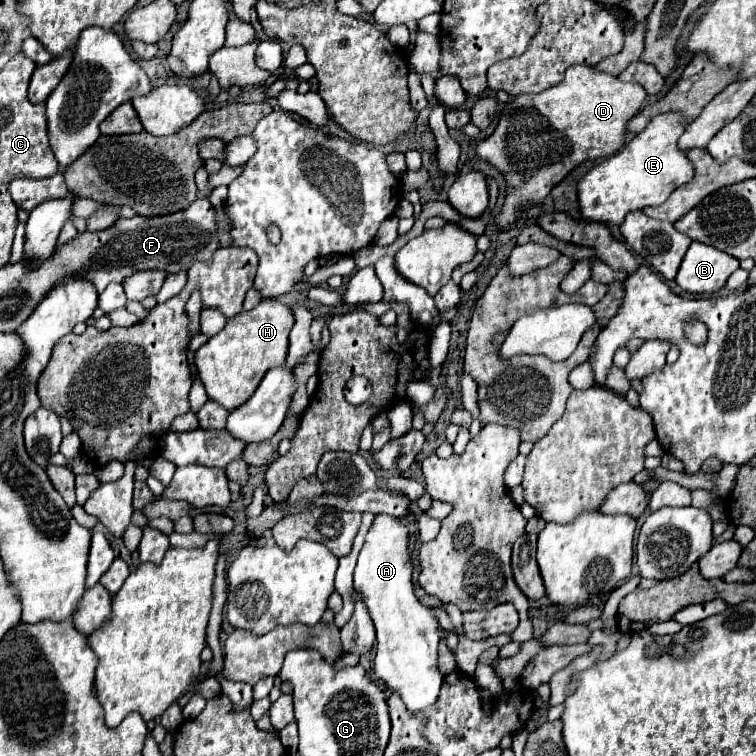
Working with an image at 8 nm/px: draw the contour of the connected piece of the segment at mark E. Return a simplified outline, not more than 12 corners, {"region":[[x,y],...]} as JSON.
{"region":[[657,115],[579,181],[581,217],[621,225],[695,169],[689,121]]}

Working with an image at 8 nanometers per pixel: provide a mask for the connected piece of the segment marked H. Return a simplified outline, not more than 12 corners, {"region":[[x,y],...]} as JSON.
{"region":[[263,299],[195,353],[227,411],[285,363],[291,307]]}

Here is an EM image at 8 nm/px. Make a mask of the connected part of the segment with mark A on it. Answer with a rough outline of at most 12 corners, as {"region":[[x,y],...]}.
{"region":[[379,513],[355,567],[373,671],[407,709],[439,695],[439,621],[411,583],[409,529]]}

